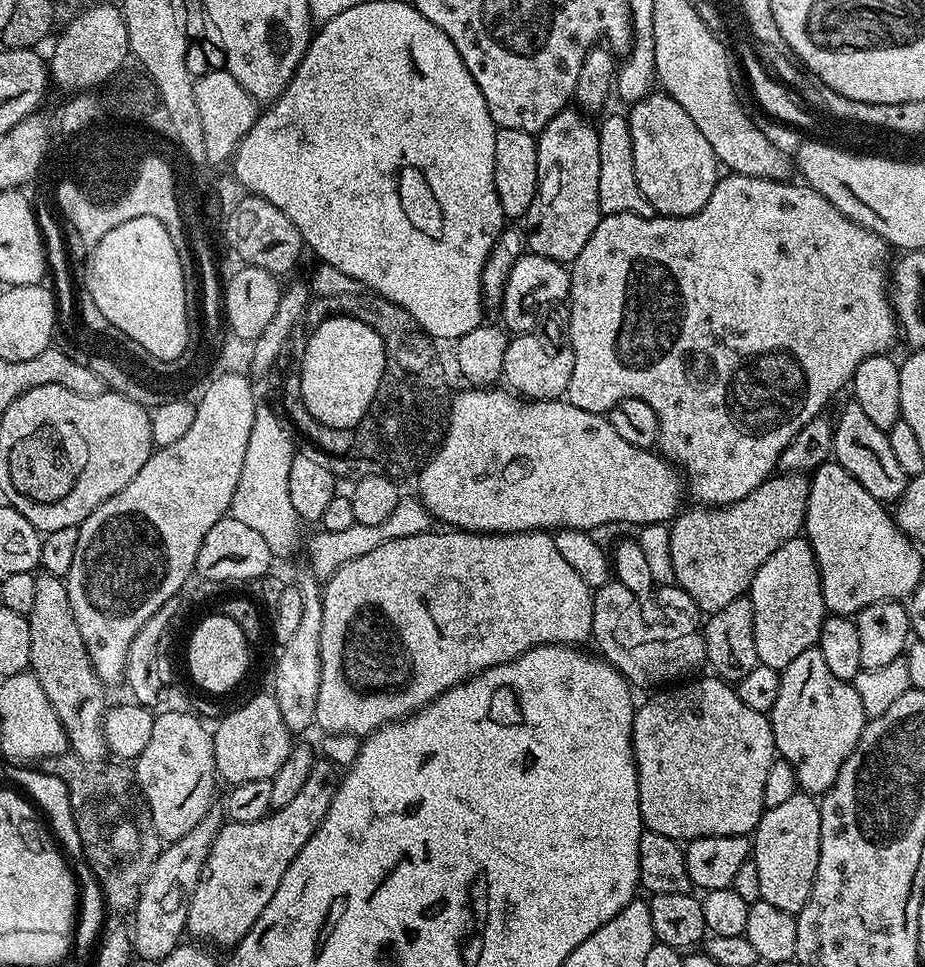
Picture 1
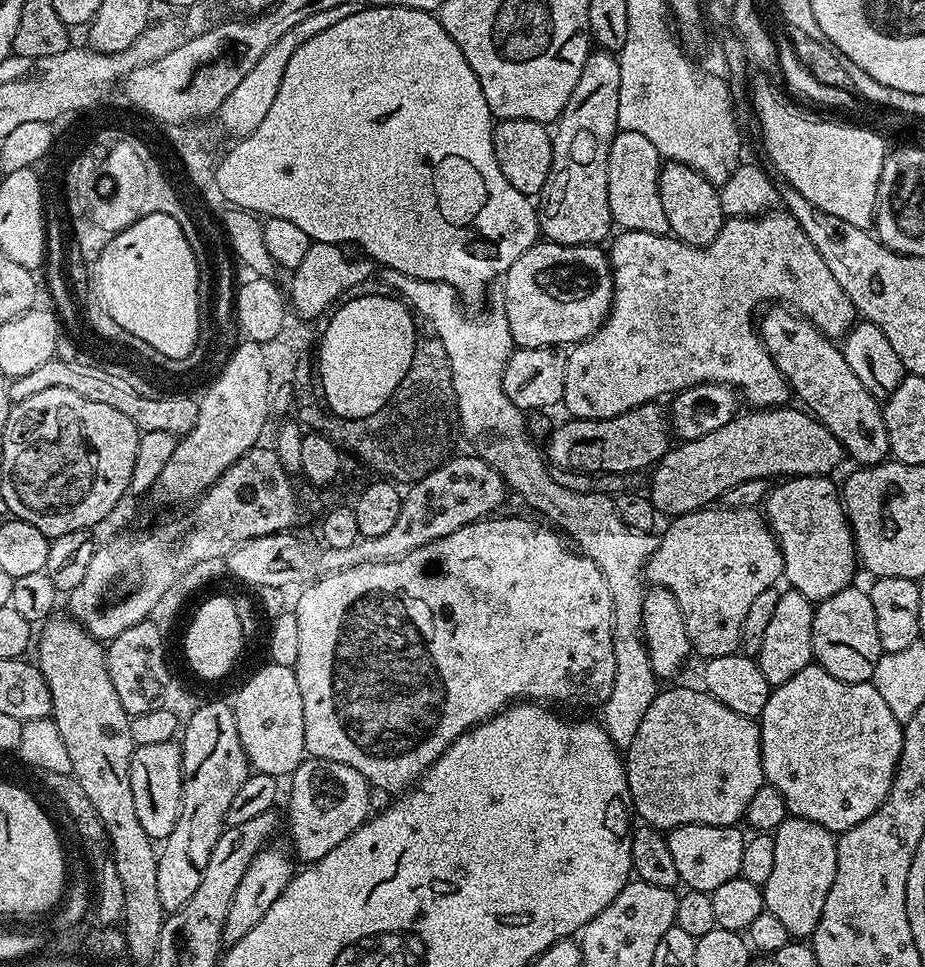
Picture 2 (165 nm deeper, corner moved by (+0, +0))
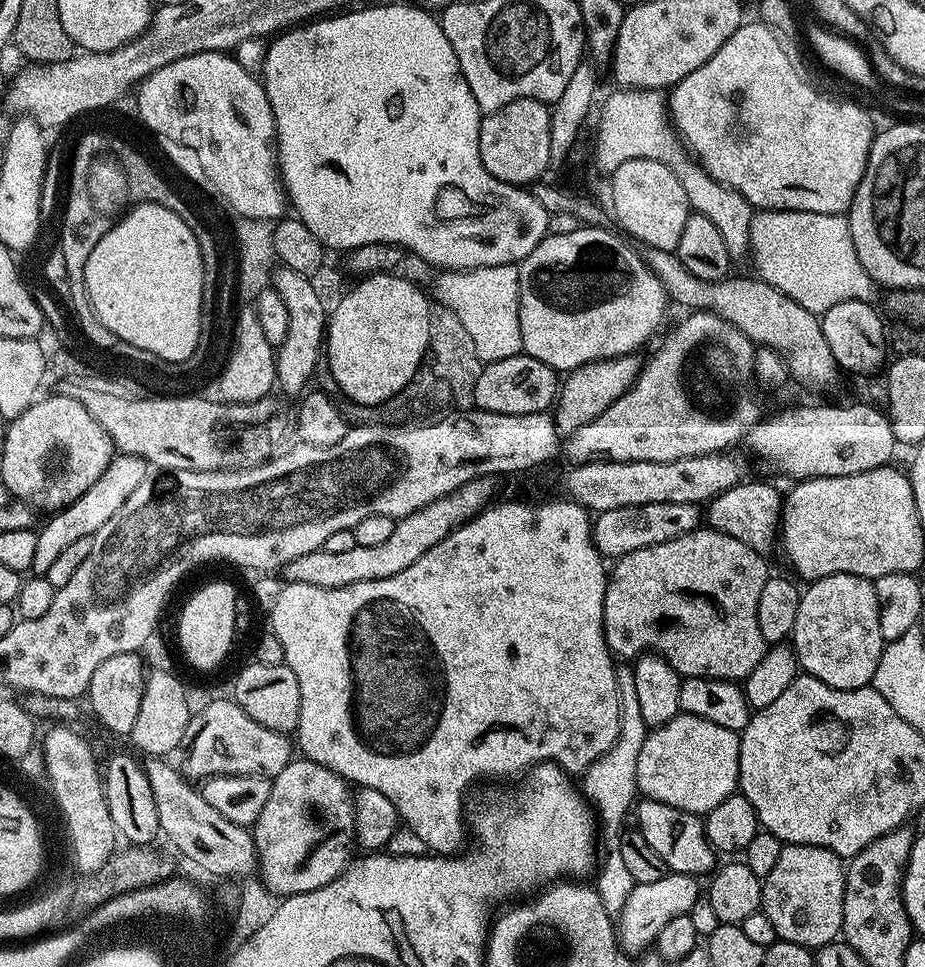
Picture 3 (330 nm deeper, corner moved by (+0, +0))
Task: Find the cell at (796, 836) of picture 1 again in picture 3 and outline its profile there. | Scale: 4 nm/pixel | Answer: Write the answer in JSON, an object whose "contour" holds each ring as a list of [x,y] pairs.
{"contour":[[[783,845],[774,870],[763,877],[760,899],[766,918],[774,922],[777,937],[813,950],[837,939],[841,935],[845,871],[845,861],[822,846]]]}

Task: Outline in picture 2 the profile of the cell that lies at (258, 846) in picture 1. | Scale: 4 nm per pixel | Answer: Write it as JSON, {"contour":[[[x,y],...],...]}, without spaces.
{"contour":[[[308,756],[294,770],[290,777],[292,789],[288,792],[288,836],[292,839],[292,848],[296,851],[295,859],[300,862],[315,862],[321,860],[334,846],[346,842],[350,834],[364,824],[370,815],[368,809],[368,792],[370,785],[366,777],[358,774],[350,766],[342,762],[330,762],[330,758],[318,758],[317,756]]]}

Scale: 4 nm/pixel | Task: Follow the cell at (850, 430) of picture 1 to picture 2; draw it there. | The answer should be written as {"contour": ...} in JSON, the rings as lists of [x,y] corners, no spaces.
{"contour":[[[772,306],[763,315],[758,320],[760,341],[764,343],[774,366],[778,366],[795,399],[797,396],[801,400],[799,403],[816,417],[816,421],[826,426],[841,449],[857,460],[857,465],[885,463],[890,453],[881,401],[871,396],[862,382],[858,382],[854,370],[846,366],[843,351],[837,345],[835,348],[832,345],[835,343],[803,316],[787,307]]]}

